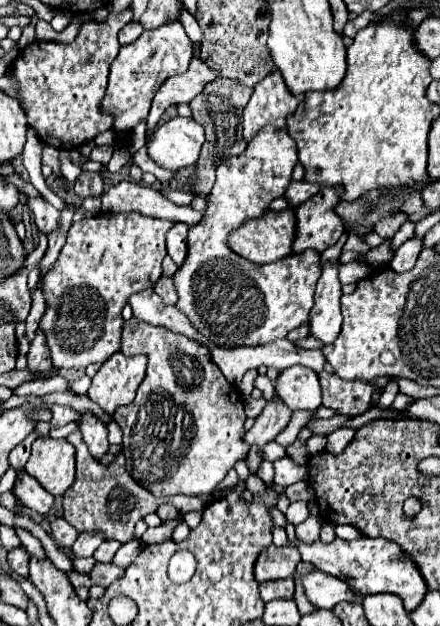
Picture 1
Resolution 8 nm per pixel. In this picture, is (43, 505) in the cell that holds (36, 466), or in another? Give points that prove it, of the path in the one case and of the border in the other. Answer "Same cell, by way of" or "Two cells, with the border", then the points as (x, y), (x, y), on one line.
Two cells, with the border (24, 470), (33, 479), (36, 479), (36, 482), (39, 482), (43, 489), (51, 493), (56, 500)

